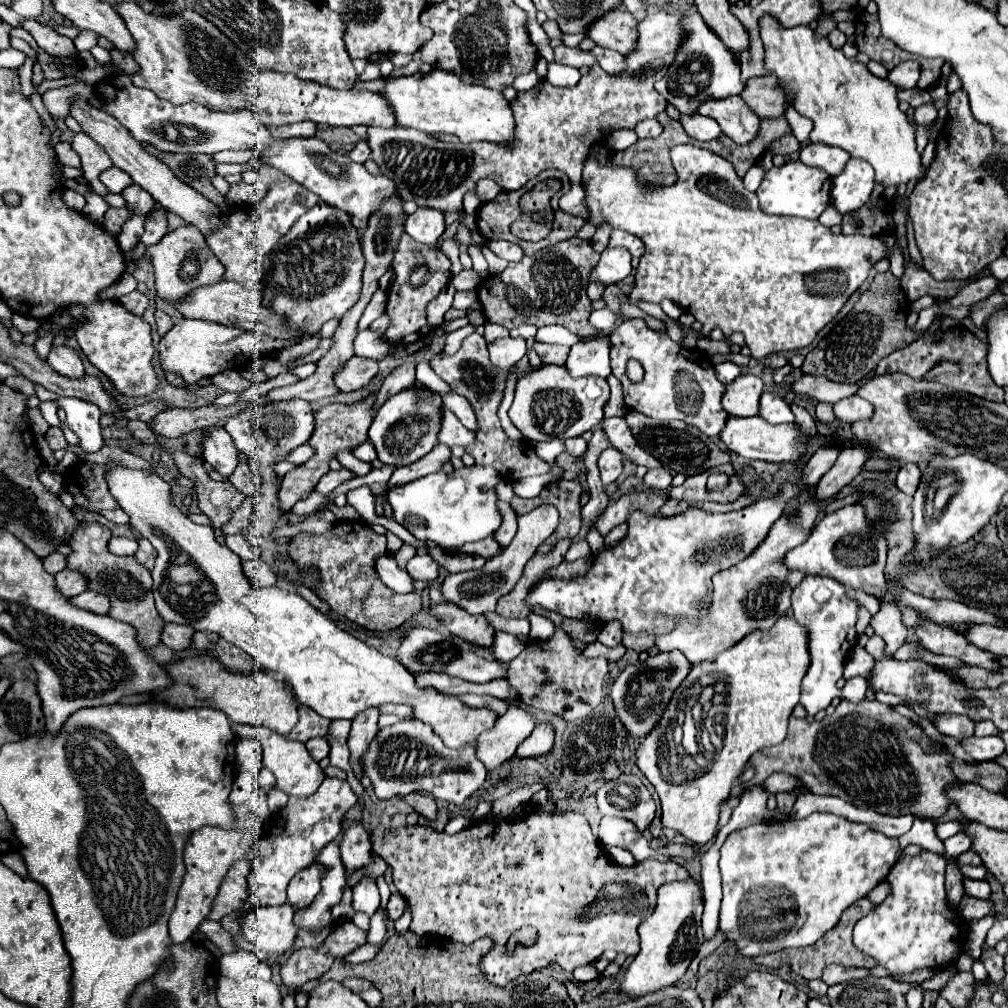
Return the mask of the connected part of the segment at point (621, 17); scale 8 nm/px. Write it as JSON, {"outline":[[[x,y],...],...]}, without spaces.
{"outline":[[[618,8],[616,12],[608,12],[602,20],[596,20],[596,24],[588,28],[588,36],[602,48],[630,54],[634,52],[638,40],[636,26],[638,20],[626,8]]]}

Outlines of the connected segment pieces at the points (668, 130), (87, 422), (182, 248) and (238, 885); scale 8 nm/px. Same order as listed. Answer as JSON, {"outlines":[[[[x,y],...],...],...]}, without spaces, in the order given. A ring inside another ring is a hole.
{"outlines":[[[[666,112],[658,114],[658,120],[664,124],[664,132],[658,138],[646,138],[646,140],[636,140],[630,148],[622,150],[622,152],[614,152],[612,156],[612,164],[616,166],[624,166],[636,172],[638,180],[642,180],[648,188],[662,188],[662,186],[672,186],[678,178],[676,178],[676,170],[670,162],[670,148],[676,144],[698,144],[694,138],[690,138],[682,124],[672,120]]],[[[36,386],[36,394],[40,400],[52,400],[60,408],[66,410],[66,424],[78,434],[80,438],[80,448],[84,452],[98,452],[102,448],[102,430],[100,430],[100,408],[92,402],[80,400],[80,398],[68,398],[68,396],[58,396],[54,392],[48,392],[46,388]]],[[[184,226],[184,228],[178,228],[174,232],[166,234],[156,246],[148,248],[148,254],[152,256],[152,264],[154,264],[156,294],[158,294],[158,298],[162,298],[166,302],[176,304],[176,302],[184,300],[192,290],[216,284],[224,276],[224,266],[208,248],[202,232],[192,226]]],[[[248,860],[234,862],[228,870],[226,878],[222,880],[222,886],[218,890],[218,896],[212,902],[212,910],[206,916],[206,920],[220,920],[226,914],[234,912],[236,908],[244,908],[244,896],[248,896],[248,872],[252,870],[252,864]]]]}

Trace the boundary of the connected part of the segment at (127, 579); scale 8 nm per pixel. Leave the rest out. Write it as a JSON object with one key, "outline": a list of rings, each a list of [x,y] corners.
{"outline":[[[98,522],[82,524],[74,532],[72,540],[68,542],[72,548],[72,554],[68,556],[68,568],[84,572],[90,580],[90,590],[96,590],[96,592],[102,592],[104,596],[110,596],[112,608],[110,608],[108,616],[112,616],[120,622],[132,624],[138,632],[138,642],[146,650],[150,650],[150,648],[160,644],[162,628],[166,624],[154,608],[152,576],[144,566],[136,564],[134,558],[122,558],[122,556],[114,556],[112,552],[108,552],[108,548],[106,548],[108,540],[110,540],[110,530],[106,526],[102,526]]]}

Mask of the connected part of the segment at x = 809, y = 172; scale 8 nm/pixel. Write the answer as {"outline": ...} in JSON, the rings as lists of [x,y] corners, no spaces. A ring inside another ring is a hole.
{"outline":[[[788,160],[782,166],[774,166],[766,172],[762,184],[756,190],[756,196],[760,200],[760,208],[768,214],[818,218],[830,204],[830,188],[832,178],[824,170],[800,164],[800,160]]]}

